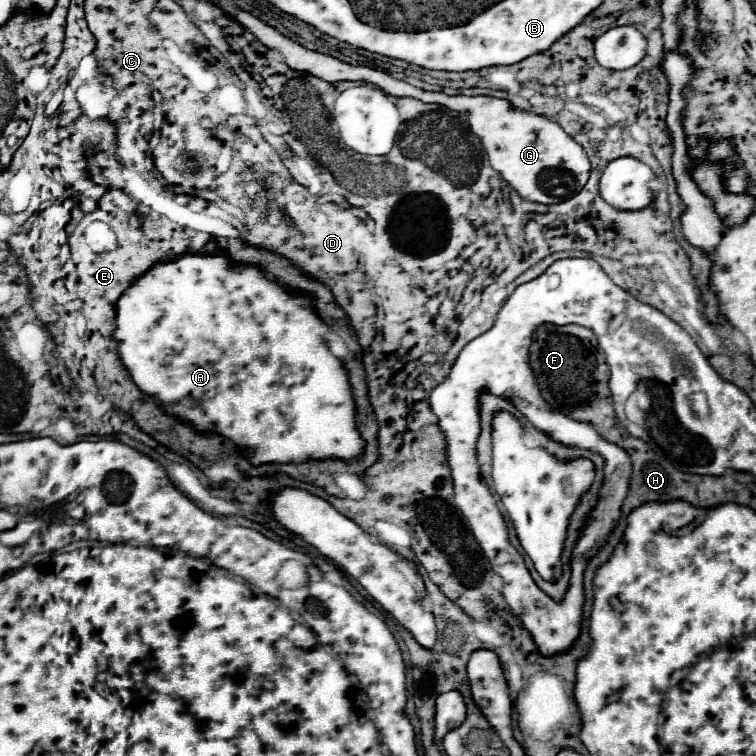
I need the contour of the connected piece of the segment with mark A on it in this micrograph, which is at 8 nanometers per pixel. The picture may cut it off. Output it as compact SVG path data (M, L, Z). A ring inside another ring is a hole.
M183 254L175 262L157 264L147 274L137 278L117 302L115 338L121 346L121 360L131 372L131 378L139 386L139 390L155 396L167 414L191 422L199 432L219 432L225 438L233 440L237 446L249 448L247 456L255 466L265 462L307 462L329 456L353 460L363 452L363 440L355 428L355 404L347 372L343 368L343 362L329 354L323 340L325 332L327 326L317 318L313 302L305 294L293 294L273 278L265 276L257 266L233 264L223 254Z

